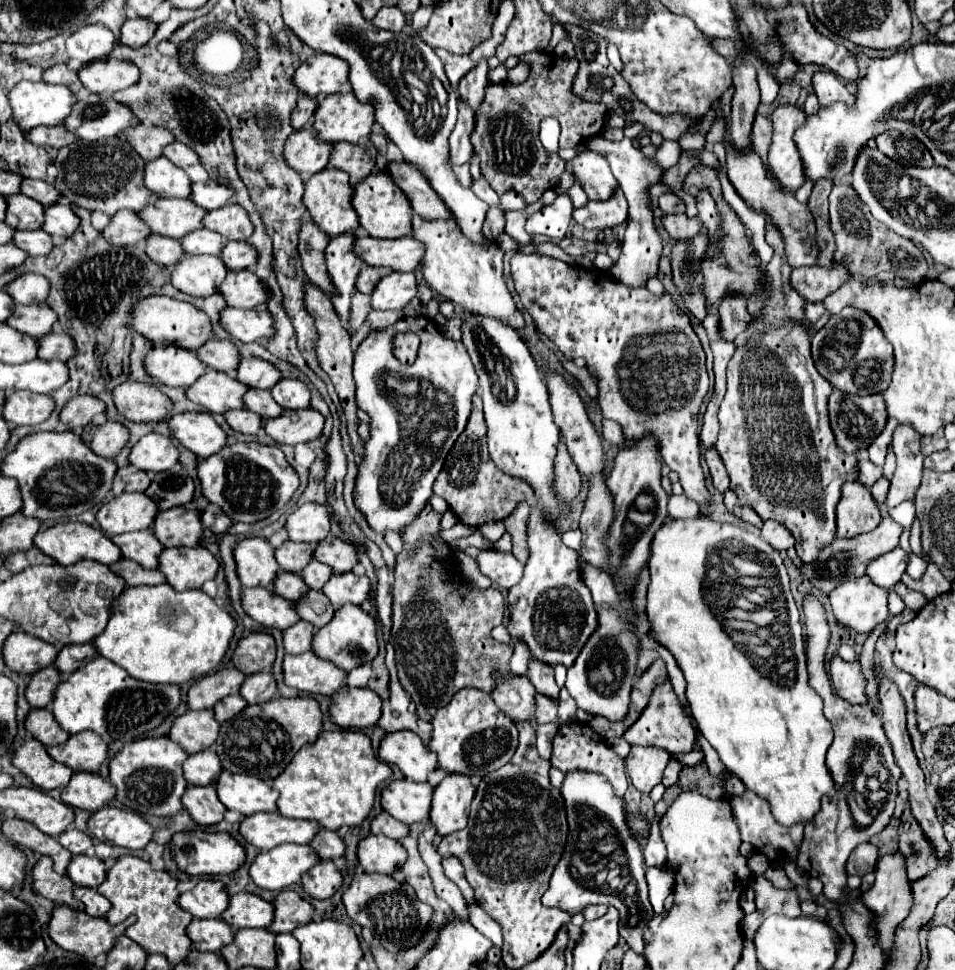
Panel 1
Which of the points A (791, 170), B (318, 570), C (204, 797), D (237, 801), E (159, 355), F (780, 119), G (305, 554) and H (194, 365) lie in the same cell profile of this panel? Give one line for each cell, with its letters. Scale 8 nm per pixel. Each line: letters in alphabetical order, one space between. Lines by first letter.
A F
B
C
D
E H
G

